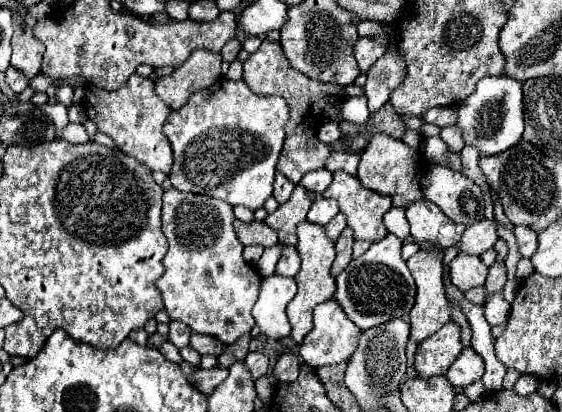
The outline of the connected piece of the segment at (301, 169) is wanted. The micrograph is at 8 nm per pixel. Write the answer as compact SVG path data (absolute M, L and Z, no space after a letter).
M264 38L258 52L250 54L244 62L244 80L256 94L282 96L288 104L290 118L286 122L286 140L276 170L282 172L290 182L298 184L306 172L324 168L326 158L330 156L330 148L318 140L316 130L320 125L317 124L322 123L323 113L328 106L342 102L342 96L336 96L332 92L342 92L344 88L320 80L310 80L302 72L294 70L286 60L280 42L270 42L268 38Z

